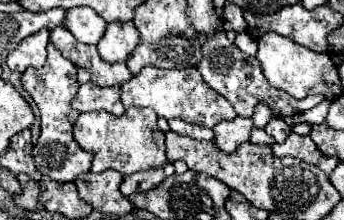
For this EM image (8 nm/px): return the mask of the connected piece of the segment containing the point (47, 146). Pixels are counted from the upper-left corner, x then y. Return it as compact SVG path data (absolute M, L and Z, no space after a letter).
M52 43L48 45L48 59L40 69L28 69L22 75L24 89L32 95L40 109L40 137L32 149L32 157L36 169L42 175L48 175L52 181L68 183L74 181L78 175L88 173L92 167L92 153L80 149L80 145L72 137L74 121L78 119L78 111L72 109L72 99L78 91L76 83L76 65L68 61Z

